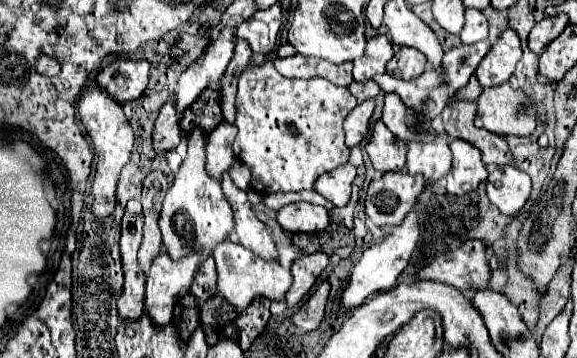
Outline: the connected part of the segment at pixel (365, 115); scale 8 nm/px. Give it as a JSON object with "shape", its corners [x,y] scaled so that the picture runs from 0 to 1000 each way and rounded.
{"shape":[[[633,279],[622,296],[615,296],[612,313],[601,324],[601,335],[598,335],[598,397],[605,413],[619,408],[636,380],[646,302],[650,302],[650,285]]]}

